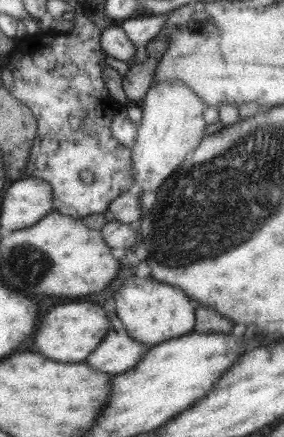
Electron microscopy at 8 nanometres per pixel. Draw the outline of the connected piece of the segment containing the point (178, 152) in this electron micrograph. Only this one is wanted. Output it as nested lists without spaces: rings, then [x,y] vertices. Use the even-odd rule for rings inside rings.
[[[155,81],[140,105],[143,109],[143,119],[139,123],[137,138],[135,138],[135,144],[131,150],[131,159],[133,159],[131,169],[133,169],[133,181],[135,181],[133,192],[142,197],[143,194],[151,193],[153,189],[160,187],[199,146],[205,137],[205,128],[207,128],[207,123],[204,120],[207,106],[201,102],[201,97],[193,89],[189,89],[181,81]]]

